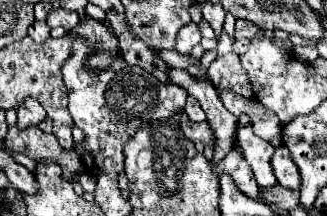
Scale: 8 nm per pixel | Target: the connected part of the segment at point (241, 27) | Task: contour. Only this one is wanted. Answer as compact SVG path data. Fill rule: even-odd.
M238 19L236 21L236 39L254 39L256 37L256 33L258 33L260 29L254 25L254 23L248 23L248 21L244 21L244 19Z

